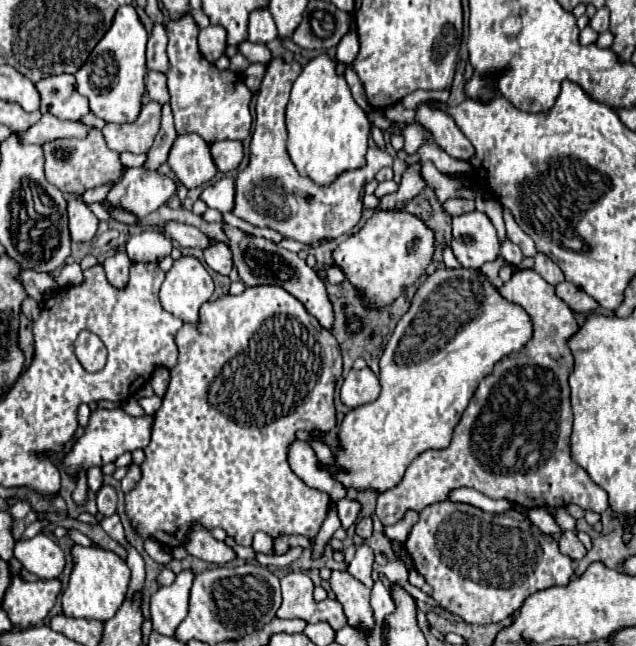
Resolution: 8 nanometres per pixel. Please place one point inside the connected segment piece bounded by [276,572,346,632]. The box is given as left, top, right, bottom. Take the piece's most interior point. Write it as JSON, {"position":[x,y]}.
{"position":[297,601]}

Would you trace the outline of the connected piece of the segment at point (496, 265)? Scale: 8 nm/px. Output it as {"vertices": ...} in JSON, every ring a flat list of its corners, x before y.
{"vertices":[[498,256,494,262,486,262,480,270,482,270,492,282,496,282,496,278,498,278,498,270,500,270,502,266,506,266,506,264,510,264,510,262,506,262,502,256]]}

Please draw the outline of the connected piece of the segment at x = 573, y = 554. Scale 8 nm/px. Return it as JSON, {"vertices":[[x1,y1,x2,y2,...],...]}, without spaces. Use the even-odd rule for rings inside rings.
{"vertices":[[564,532,560,538,560,552,570,556,572,560,580,560,586,554,586,548,582,542,576,538,576,532]]}

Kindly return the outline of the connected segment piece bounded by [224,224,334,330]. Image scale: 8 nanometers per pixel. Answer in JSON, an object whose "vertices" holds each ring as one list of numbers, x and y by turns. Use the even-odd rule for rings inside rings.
{"vertices":[[224,224,224,234,226,234,226,238,228,238,228,248,230,248,230,252,232,252,234,268,238,270,238,276,240,276,240,280,242,280,244,284,248,284,248,286,262,286,262,284,282,286,286,292,290,292,292,296,296,296,296,298,304,304,304,308,306,308,314,318,318,318,318,322,320,322,326,330,332,328,334,314,332,314,332,304,330,304,328,294,326,294,326,286,324,286,324,282,316,276,316,272,314,272,302,258,298,258,298,254,276,246,272,240,248,236,246,232,242,232,242,230,238,230,238,228,232,228,232,226,228,226,228,224]]}

